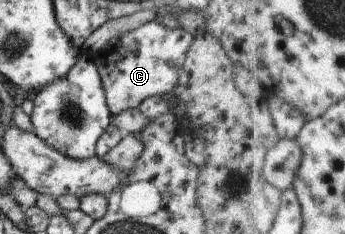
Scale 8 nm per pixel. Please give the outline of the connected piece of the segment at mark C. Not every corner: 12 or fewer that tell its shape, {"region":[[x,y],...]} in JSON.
{"region":[[152,20],[94,62],[111,113],[179,87],[193,36]]}

